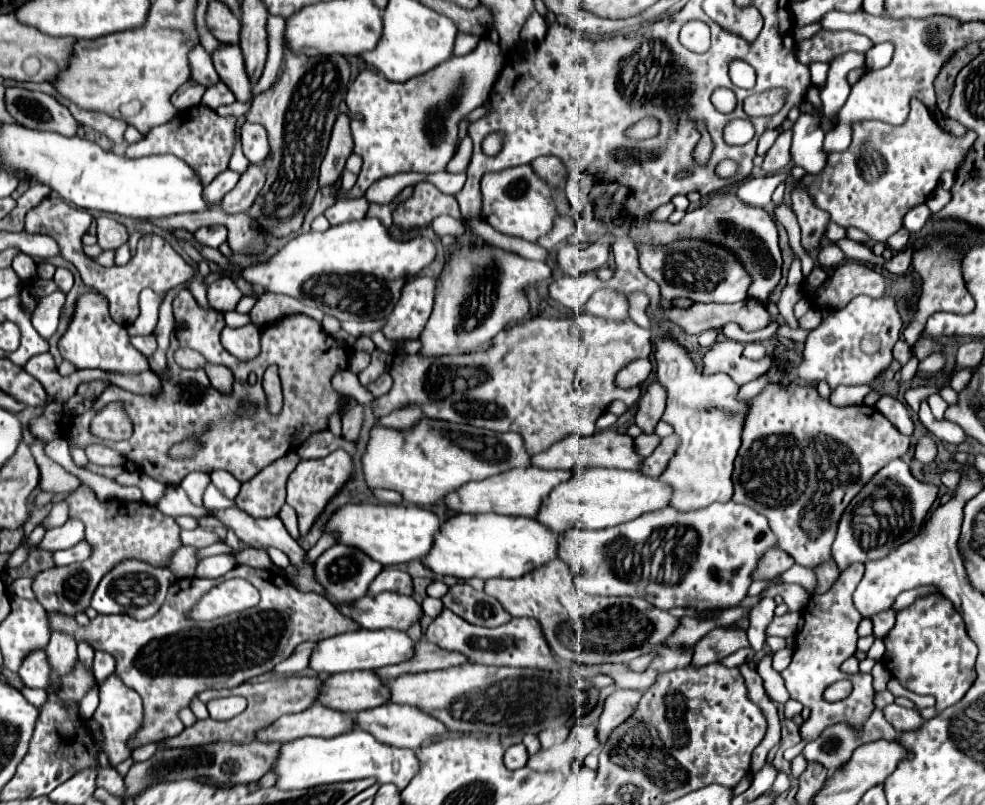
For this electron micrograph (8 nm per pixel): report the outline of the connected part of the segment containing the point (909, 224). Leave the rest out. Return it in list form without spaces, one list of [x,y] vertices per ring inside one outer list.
[[[922,204],[922,206],[916,206],[914,210],[910,210],[906,216],[904,216],[904,228],[908,230],[908,232],[918,232],[924,224],[926,224],[926,220],[930,218],[930,208],[926,206],[926,204]]]

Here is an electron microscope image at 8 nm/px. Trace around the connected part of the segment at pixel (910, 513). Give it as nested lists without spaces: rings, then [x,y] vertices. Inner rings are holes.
[[[894,460],[882,470],[878,470],[854,496],[838,522],[836,540],[832,544],[832,556],[840,570],[850,562],[878,560],[912,540],[920,534],[928,512],[938,498],[938,486],[930,482],[920,482],[912,476],[910,466],[904,460]]]

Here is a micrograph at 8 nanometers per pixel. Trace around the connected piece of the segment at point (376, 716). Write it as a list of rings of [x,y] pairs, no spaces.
[[[384,704],[384,706],[376,706],[374,710],[360,710],[356,714],[352,714],[354,718],[354,728],[366,730],[368,734],[372,734],[374,738],[378,738],[378,742],[384,742],[388,746],[398,746],[398,748],[420,748],[422,744],[434,740],[436,736],[448,732],[446,726],[442,726],[442,722],[438,722],[436,718],[430,718],[430,714],[412,708],[412,706],[404,706],[404,704]]]

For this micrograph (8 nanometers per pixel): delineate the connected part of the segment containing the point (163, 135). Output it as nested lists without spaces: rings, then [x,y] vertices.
[[[192,106],[184,112],[178,112],[172,118],[172,122],[166,122],[150,130],[144,136],[144,140],[140,140],[138,144],[128,144],[124,154],[128,158],[142,158],[142,156],[152,156],[152,154],[174,154],[182,158],[198,174],[200,182],[206,186],[220,172],[228,168],[230,156],[234,152],[234,128],[236,128],[234,116],[224,118],[206,106]]]

